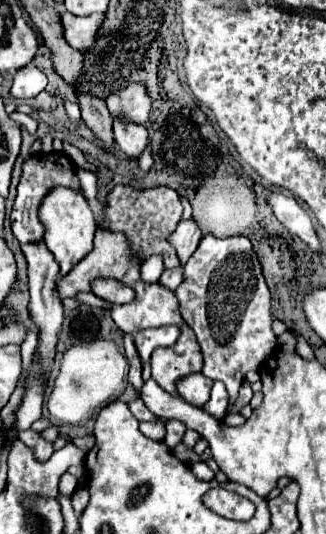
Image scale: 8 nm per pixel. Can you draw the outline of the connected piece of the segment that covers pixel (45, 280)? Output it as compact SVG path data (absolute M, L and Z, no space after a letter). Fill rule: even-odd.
M27 242L21 246L23 254L27 258L29 264L29 290L31 290L31 318L33 322L39 326L41 334L39 334L39 354L43 354L43 366L47 366L47 370L51 370L53 358L55 358L55 346L57 346L57 334L61 330L61 322L63 322L63 302L57 294L57 280L59 280L59 264L55 262L55 256L47 250L45 242Z

